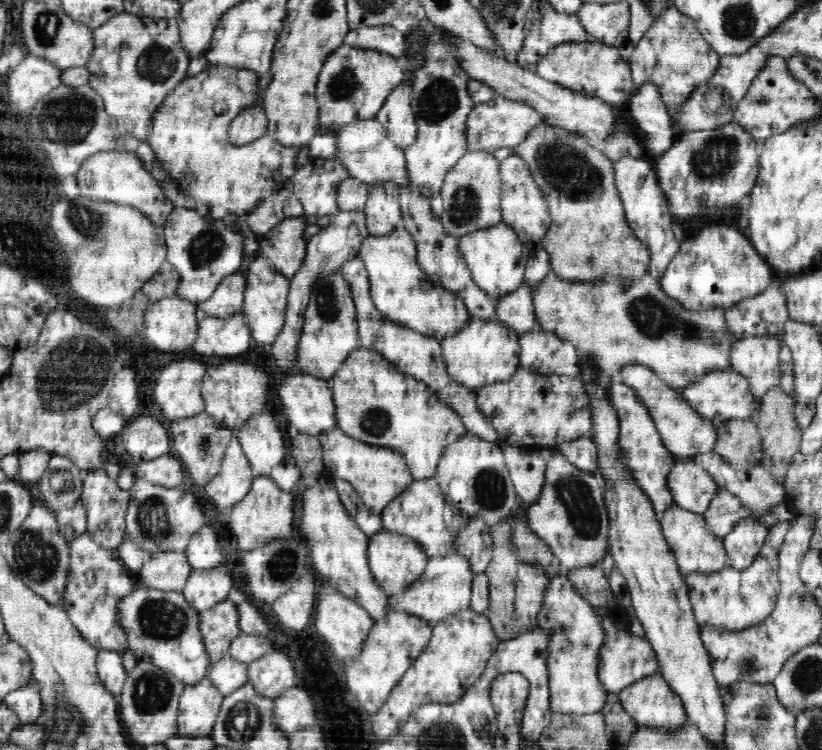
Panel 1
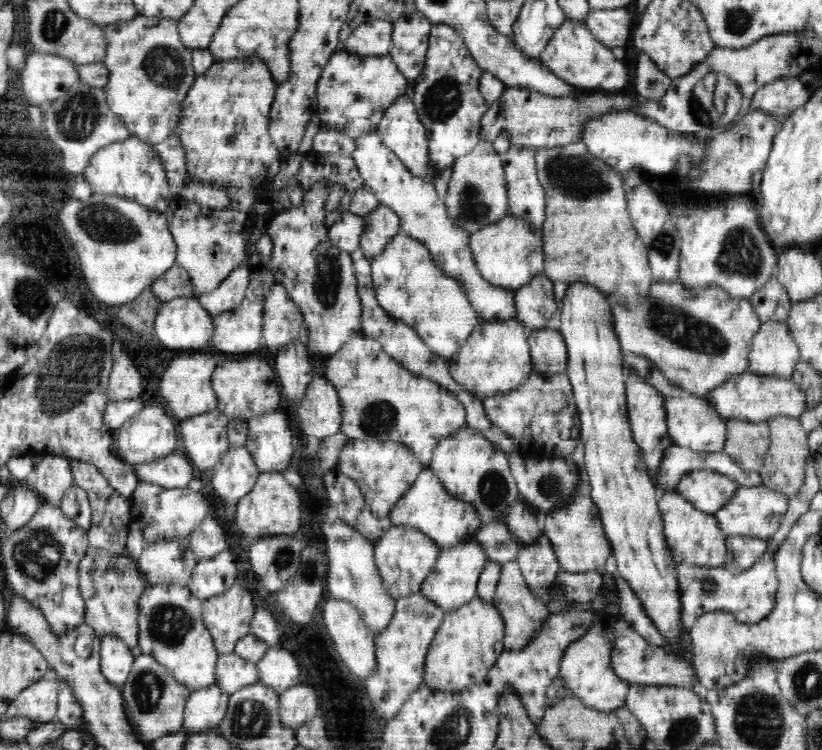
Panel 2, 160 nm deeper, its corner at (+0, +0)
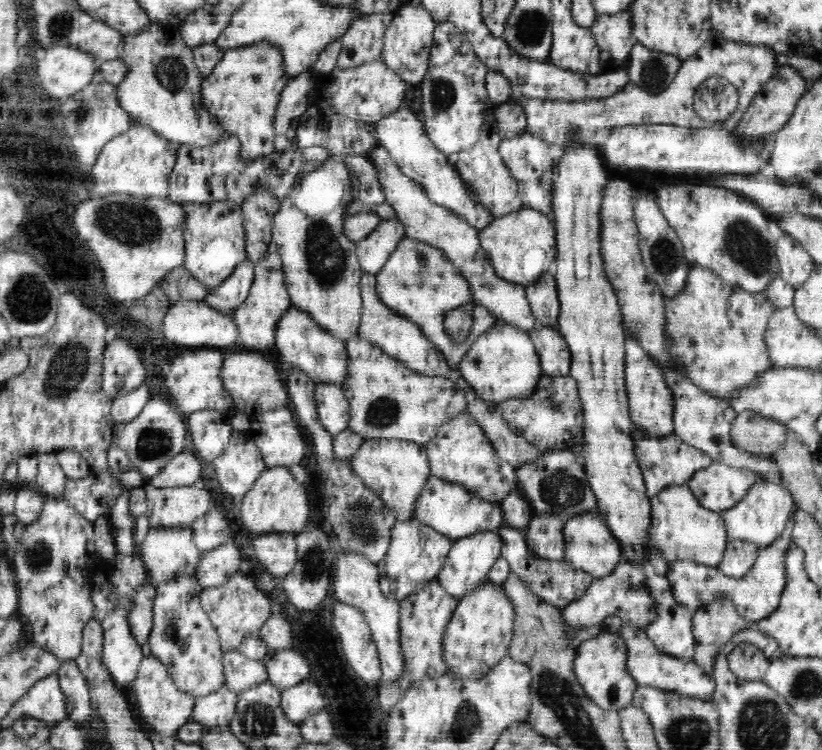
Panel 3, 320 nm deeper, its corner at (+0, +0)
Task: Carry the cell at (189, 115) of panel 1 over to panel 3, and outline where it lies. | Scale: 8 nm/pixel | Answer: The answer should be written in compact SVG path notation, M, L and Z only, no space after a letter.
M258 42L250 44L248 47L224 50L219 64L215 66L210 76L204 78L200 85L201 106L204 110L209 111L212 118L219 123L219 126L223 127L228 136L233 137L235 143L240 145L239 161L241 163L252 162L275 152L275 111L284 88L292 79L292 77L286 75L283 56L280 54L279 48L268 42Z

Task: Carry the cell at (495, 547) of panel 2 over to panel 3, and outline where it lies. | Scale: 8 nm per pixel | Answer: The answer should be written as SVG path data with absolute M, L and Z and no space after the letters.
M510 526L498 528L497 533L502 539L501 558L504 558L510 566L511 572L514 572L529 590L539 598L544 599L548 604L557 606L562 610L571 602L580 600L586 595L592 582L595 580L589 573L579 571L571 567L565 559L554 562L538 560L530 550L527 549L527 538L524 531L514 529Z

